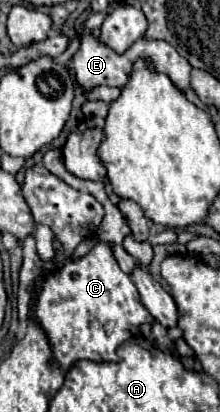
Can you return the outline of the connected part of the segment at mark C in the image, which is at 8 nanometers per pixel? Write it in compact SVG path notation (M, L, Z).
M97 242L93 250L77 260L71 260L57 272L45 276L41 290L37 298L33 300L31 306L31 318L41 326L45 332L49 346L51 346L51 360L59 364L63 372L67 372L75 362L79 360L91 360L91 362L117 362L117 346L129 338L133 338L139 332L139 326L145 322L151 322L153 316L149 310L141 304L139 292L131 278L119 268L115 256L113 256L113 246L107 242Z

